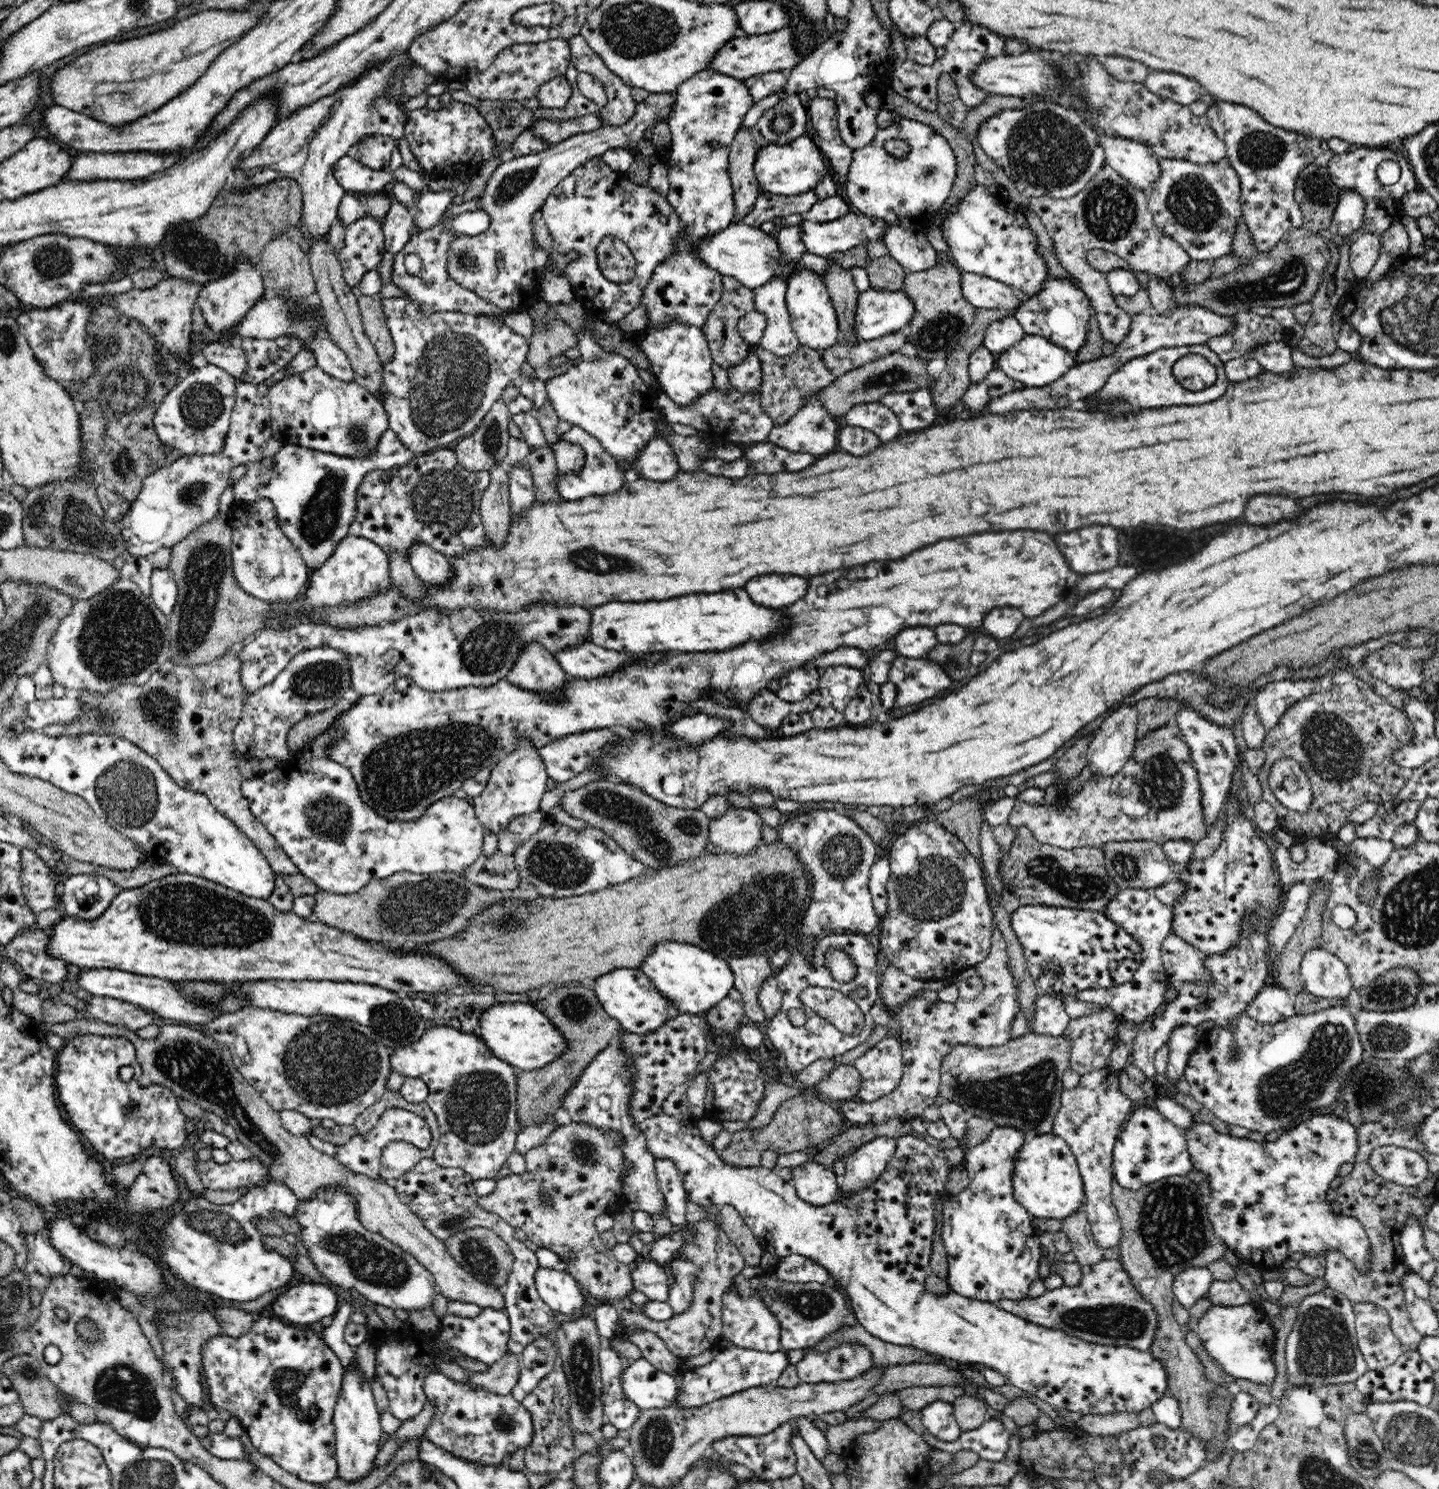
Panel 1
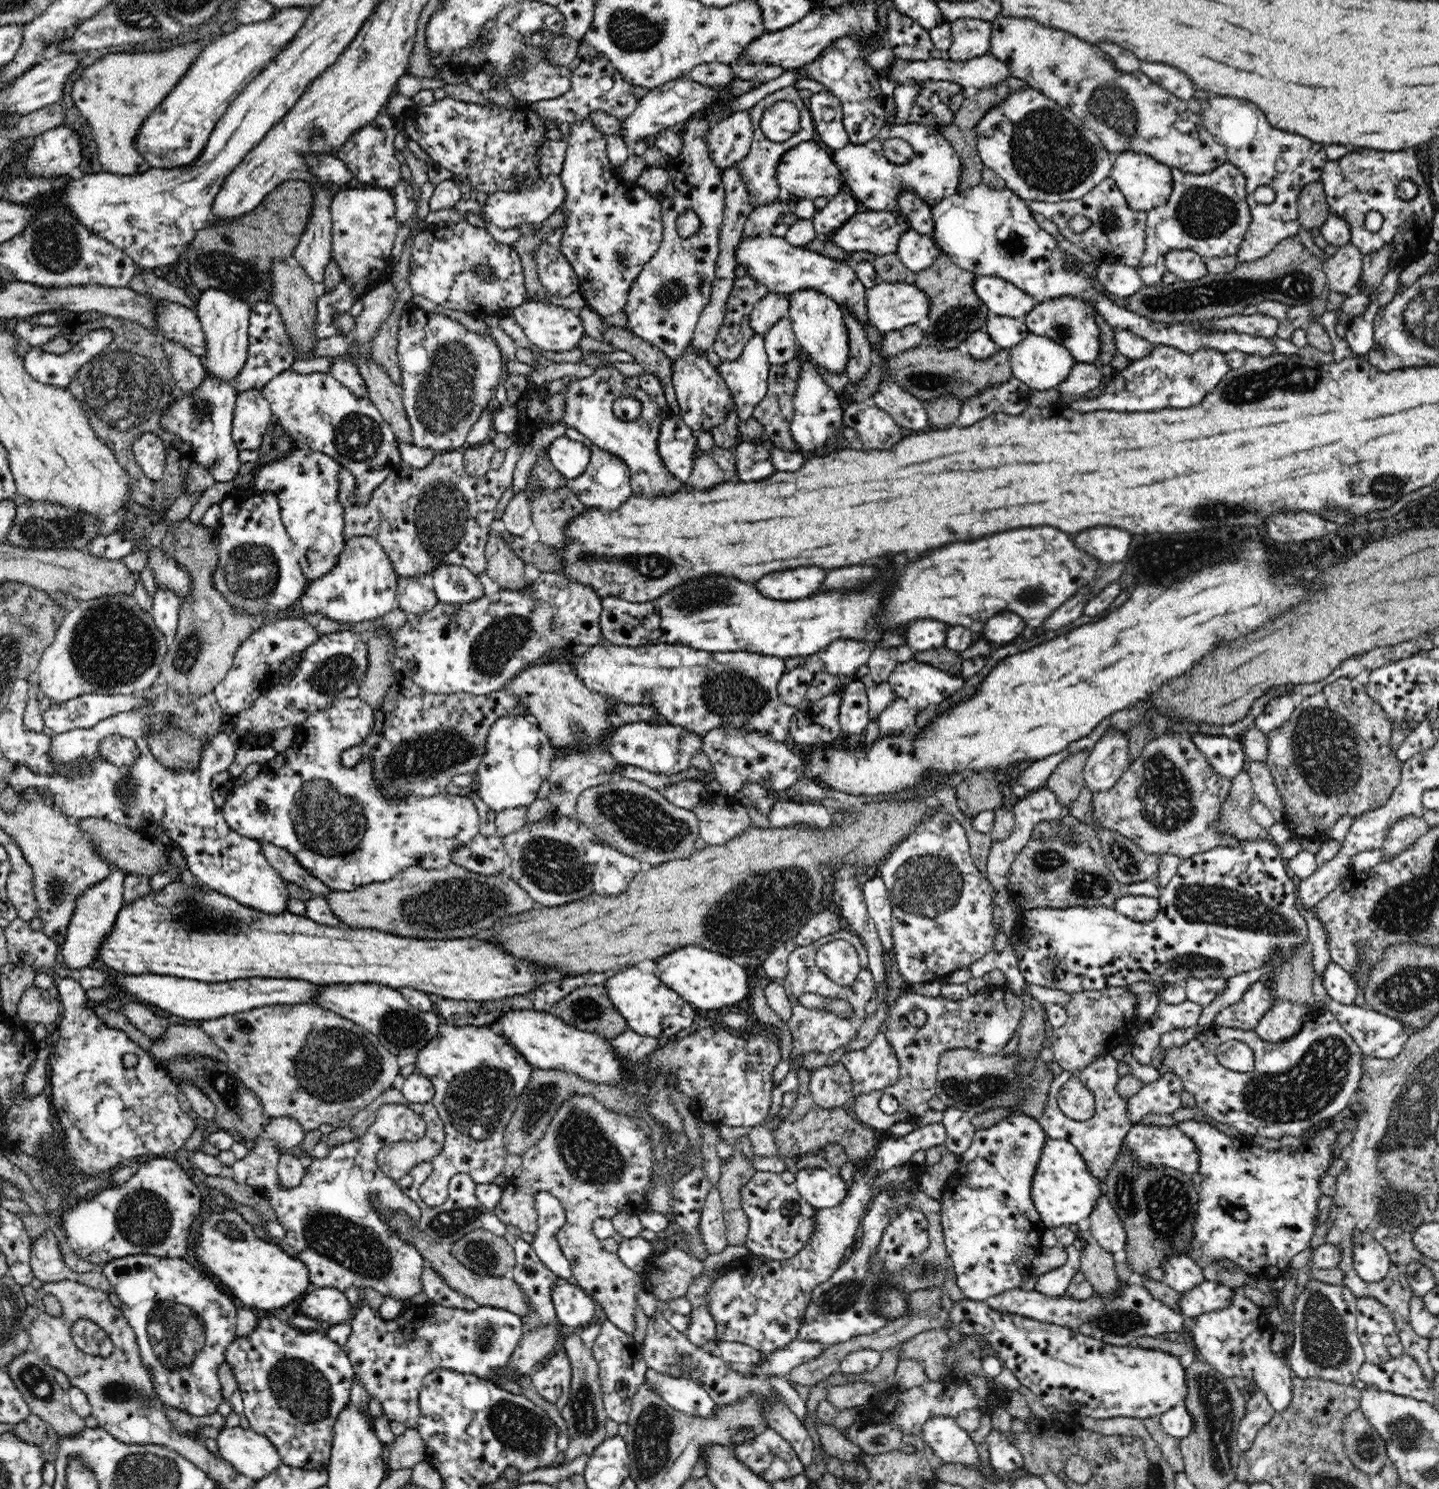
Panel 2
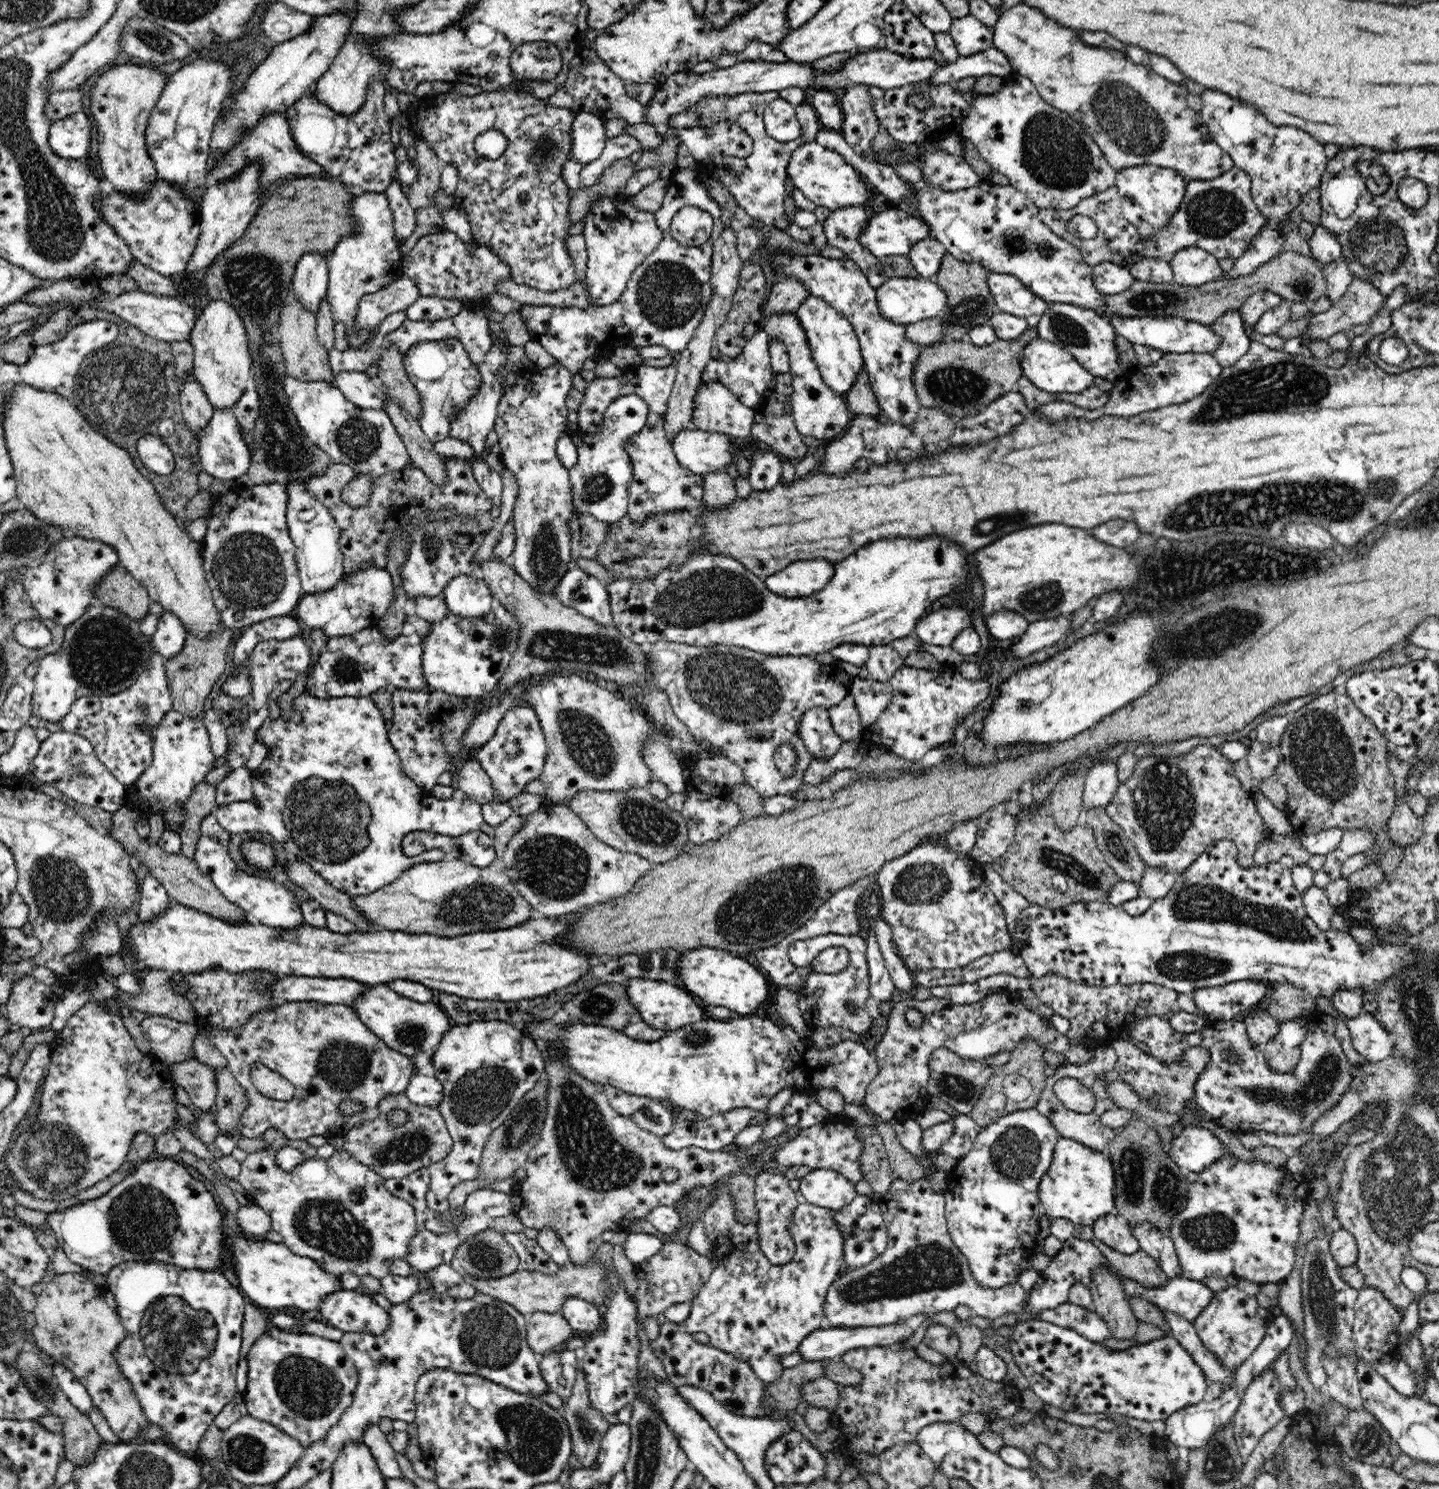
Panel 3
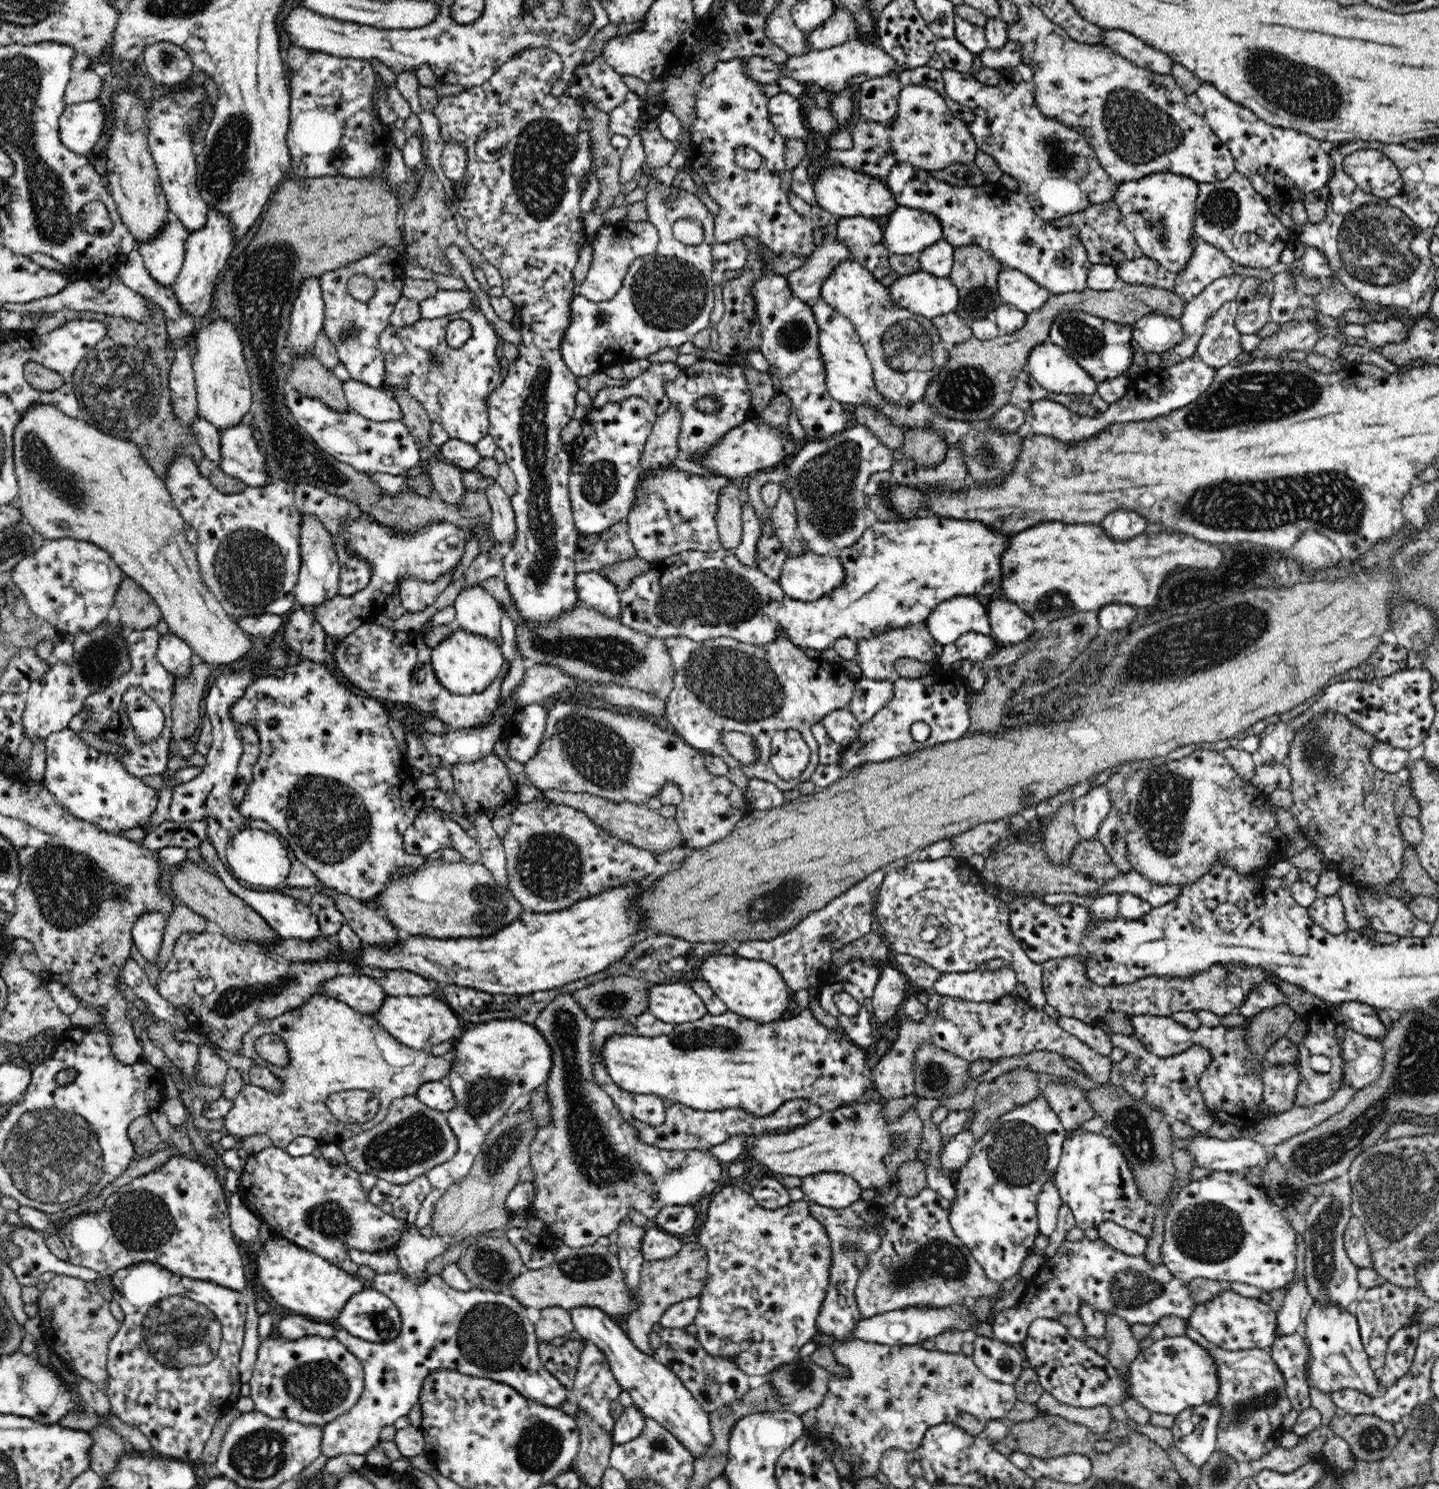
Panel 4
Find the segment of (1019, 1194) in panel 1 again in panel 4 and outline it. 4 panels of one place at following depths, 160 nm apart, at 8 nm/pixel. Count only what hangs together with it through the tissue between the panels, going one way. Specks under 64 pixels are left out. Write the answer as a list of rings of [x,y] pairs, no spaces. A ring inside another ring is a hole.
[[[1075,1132],[1066,1137],[1058,1168],[1052,1177],[1063,1204],[1073,1212],[1079,1228],[1097,1228],[1101,1222],[1114,1221],[1149,1240],[1155,1205],[1139,1194],[1123,1152],[1105,1132]]]

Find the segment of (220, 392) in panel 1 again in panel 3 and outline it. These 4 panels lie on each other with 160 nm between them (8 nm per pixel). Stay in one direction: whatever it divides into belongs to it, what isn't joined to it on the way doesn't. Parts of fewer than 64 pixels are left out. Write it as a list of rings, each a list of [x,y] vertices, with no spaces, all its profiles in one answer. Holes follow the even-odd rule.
[[[231,408],[226,410],[214,410],[212,419],[208,421],[206,427],[203,428],[203,433],[197,436],[199,441],[198,451],[201,460],[202,471],[218,480],[236,480],[240,476],[244,476],[248,472],[251,463],[251,455],[248,451],[249,445],[245,442],[238,419],[233,414]]]

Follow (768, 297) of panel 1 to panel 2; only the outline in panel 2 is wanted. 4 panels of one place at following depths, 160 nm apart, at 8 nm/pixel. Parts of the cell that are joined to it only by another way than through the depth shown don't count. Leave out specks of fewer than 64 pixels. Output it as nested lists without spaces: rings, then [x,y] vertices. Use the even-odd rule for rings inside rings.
[[[788,316],[780,318],[764,335],[764,340],[770,365],[786,364],[797,356],[799,346]]]

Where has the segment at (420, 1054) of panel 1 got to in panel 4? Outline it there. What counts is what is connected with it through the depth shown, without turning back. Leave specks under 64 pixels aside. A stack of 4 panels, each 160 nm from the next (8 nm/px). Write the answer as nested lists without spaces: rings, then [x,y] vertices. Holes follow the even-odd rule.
[[[490,1020],[470,1026],[456,1040],[449,1054],[451,1067],[444,1082],[456,1097],[456,1104],[447,1115],[447,1121],[458,1141],[457,1153],[425,1173],[431,1191],[423,1200],[414,1225],[428,1226],[434,1214],[434,1205],[453,1184],[470,1172],[475,1156],[481,1151],[487,1134],[516,1100],[547,1081],[552,1068],[552,1053],[547,1040],[534,1024],[521,1020]]]

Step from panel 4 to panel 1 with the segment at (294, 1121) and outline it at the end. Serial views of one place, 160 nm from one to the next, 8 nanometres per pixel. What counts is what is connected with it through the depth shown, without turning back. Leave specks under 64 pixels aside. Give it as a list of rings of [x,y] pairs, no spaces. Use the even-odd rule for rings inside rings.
[[[248,1006],[221,1014],[205,1026],[214,1040],[229,1048],[242,1076],[274,1110],[295,1110],[309,1119],[330,1118],[338,1125],[353,1125],[364,1110],[379,1102],[387,1092],[386,1081],[391,1073],[390,1048],[356,1024],[330,1015],[304,1016]]]

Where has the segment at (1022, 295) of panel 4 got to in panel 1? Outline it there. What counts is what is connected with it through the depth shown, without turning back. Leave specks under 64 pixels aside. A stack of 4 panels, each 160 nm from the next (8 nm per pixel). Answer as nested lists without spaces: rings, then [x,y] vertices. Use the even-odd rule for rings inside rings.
[[[962,272],[963,297],[977,309],[1004,309],[1014,315],[1022,304],[1022,297],[1012,286],[979,274]]]

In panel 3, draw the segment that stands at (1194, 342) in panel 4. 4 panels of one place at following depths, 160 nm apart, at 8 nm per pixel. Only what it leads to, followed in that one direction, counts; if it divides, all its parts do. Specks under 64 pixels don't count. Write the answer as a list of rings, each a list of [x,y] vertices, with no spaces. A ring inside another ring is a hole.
[[[1205,89],[1201,93],[1203,106],[1199,112],[1202,120],[1208,128],[1209,136],[1216,142],[1224,152],[1227,152],[1234,161],[1234,167],[1244,170],[1251,178],[1251,195],[1253,196],[1257,209],[1267,218],[1267,225],[1255,236],[1251,246],[1240,258],[1234,261],[1231,269],[1224,277],[1238,278],[1252,274],[1260,265],[1271,261],[1283,250],[1286,242],[1286,232],[1284,222],[1288,220],[1288,215],[1302,200],[1303,196],[1314,187],[1318,187],[1326,170],[1329,158],[1324,153],[1324,145],[1317,142],[1308,132],[1300,130],[1295,126],[1274,126],[1264,114],[1260,113],[1256,107],[1240,99],[1231,97],[1228,94],[1217,90]]]

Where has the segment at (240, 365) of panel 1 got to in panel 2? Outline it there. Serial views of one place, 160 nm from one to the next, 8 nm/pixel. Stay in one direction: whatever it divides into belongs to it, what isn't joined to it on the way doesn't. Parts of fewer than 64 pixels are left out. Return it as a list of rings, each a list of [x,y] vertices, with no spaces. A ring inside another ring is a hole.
[[[160,300],[156,304],[154,313],[156,313],[156,321],[158,321],[156,329],[161,332],[160,337],[172,339],[173,342],[182,344],[196,357],[205,358],[205,351],[207,350],[205,335],[195,309],[190,309],[184,305],[180,305],[180,303]]]

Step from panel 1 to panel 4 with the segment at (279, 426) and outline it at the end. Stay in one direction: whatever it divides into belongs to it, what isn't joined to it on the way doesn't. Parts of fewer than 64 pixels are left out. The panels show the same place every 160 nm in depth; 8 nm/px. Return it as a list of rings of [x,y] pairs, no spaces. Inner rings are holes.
[[[288,387],[285,391],[285,404],[293,418],[298,421],[300,428],[306,430],[324,452],[331,454],[340,462],[344,462],[344,464],[353,466],[357,472],[400,476],[423,462],[422,454],[418,450],[415,438],[401,420],[374,422],[352,411],[339,412],[329,408],[322,400],[304,397],[292,387]]]

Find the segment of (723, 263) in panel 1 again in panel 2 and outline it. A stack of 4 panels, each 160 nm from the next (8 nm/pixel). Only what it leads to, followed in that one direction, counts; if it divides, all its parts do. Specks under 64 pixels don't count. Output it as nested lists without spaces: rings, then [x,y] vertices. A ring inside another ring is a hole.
[[[772,234],[755,237],[742,237],[736,247],[737,266],[744,266],[748,276],[761,282],[768,292],[795,293],[797,290],[814,289],[824,293],[833,301],[836,301],[842,310],[848,310],[856,315],[860,325],[866,331],[871,347],[874,351],[874,361],[886,362],[890,357],[884,357],[880,353],[880,339],[886,336],[873,326],[869,326],[867,320],[866,291],[865,286],[856,276],[855,270],[845,261],[837,261],[818,254],[804,247],[792,246],[785,237],[776,237]]]

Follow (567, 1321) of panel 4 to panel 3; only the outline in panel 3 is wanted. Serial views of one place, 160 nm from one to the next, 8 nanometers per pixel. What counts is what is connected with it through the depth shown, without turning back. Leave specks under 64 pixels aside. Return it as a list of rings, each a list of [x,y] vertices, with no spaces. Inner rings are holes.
[[[536,1312],[526,1320],[526,1343],[538,1356],[560,1349],[575,1335],[558,1312]]]

